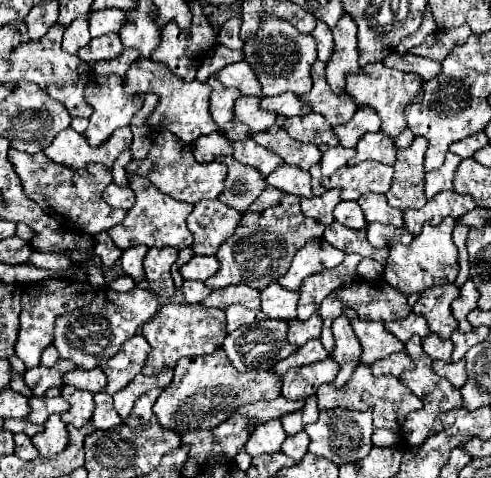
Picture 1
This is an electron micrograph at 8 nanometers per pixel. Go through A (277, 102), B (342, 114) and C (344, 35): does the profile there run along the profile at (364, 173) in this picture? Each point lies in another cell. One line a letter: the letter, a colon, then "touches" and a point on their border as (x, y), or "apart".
A: apart
B: apart
C: apart

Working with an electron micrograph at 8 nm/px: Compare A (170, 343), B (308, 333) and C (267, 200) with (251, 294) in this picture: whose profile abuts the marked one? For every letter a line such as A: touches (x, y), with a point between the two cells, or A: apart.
A: touches (212, 306)
B: apart
C: apart

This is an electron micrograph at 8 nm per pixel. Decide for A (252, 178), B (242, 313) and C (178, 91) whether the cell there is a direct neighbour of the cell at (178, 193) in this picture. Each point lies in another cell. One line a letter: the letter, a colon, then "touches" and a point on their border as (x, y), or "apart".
A: touches (225, 176)
B: apart
C: touches (176, 136)

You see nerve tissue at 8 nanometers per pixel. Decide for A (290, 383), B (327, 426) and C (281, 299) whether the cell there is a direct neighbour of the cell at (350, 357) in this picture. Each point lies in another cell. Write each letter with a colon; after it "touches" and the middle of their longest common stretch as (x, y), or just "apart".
A: touches (337, 367)
B: apart
C: apart

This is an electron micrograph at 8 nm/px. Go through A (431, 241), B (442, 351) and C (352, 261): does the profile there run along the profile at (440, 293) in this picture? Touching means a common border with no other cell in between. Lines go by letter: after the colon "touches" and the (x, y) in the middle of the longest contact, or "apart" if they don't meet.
A: touches (436, 285)
B: touches (439, 336)
C: apart

